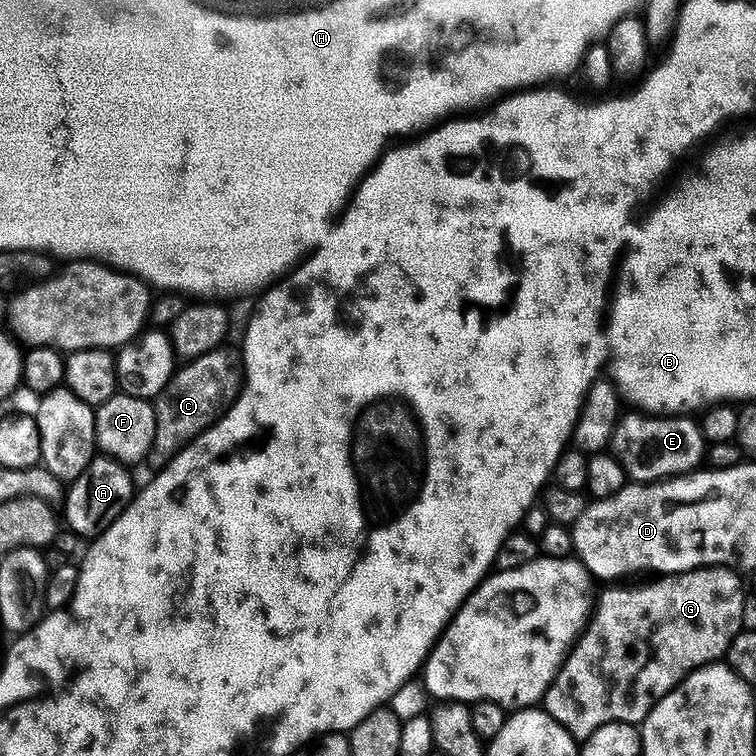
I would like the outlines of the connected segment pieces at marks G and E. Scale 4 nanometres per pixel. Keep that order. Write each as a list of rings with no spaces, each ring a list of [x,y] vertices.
[[[709,566],[706,568],[692,568],[688,572],[664,574],[659,578],[649,579],[652,580],[649,584],[640,584],[637,588],[605,587],[608,589],[597,600],[595,597],[594,607],[591,609],[583,631],[577,636],[576,643],[569,650],[563,666],[557,670],[555,678],[551,680],[548,689],[544,692],[542,701],[544,711],[548,712],[550,718],[554,718],[554,722],[558,722],[565,728],[577,742],[590,738],[590,734],[594,734],[594,730],[598,730],[598,726],[606,726],[610,722],[626,722],[627,724],[639,725],[650,714],[652,707],[666,694],[670,694],[670,690],[674,690],[694,670],[698,670],[707,664],[723,661],[727,657],[730,642],[734,642],[734,638],[742,630],[742,602],[746,595],[746,589],[740,585],[740,580],[735,575],[739,576],[731,567]]]
[[[628,410],[613,430],[610,452],[624,467],[627,479],[650,484],[697,471],[706,460],[706,439],[701,425],[688,414],[645,414]]]

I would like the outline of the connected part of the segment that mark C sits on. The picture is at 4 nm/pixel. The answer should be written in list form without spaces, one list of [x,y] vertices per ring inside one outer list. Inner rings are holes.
[[[221,346],[202,354],[200,357],[189,359],[183,366],[177,367],[172,380],[156,396],[154,407],[156,409],[156,429],[154,430],[154,442],[146,457],[146,464],[152,470],[159,470],[176,457],[191,440],[196,440],[211,424],[224,415],[239,396],[241,388],[244,387],[244,369],[242,367],[242,356],[239,351],[231,352],[228,346]]]

